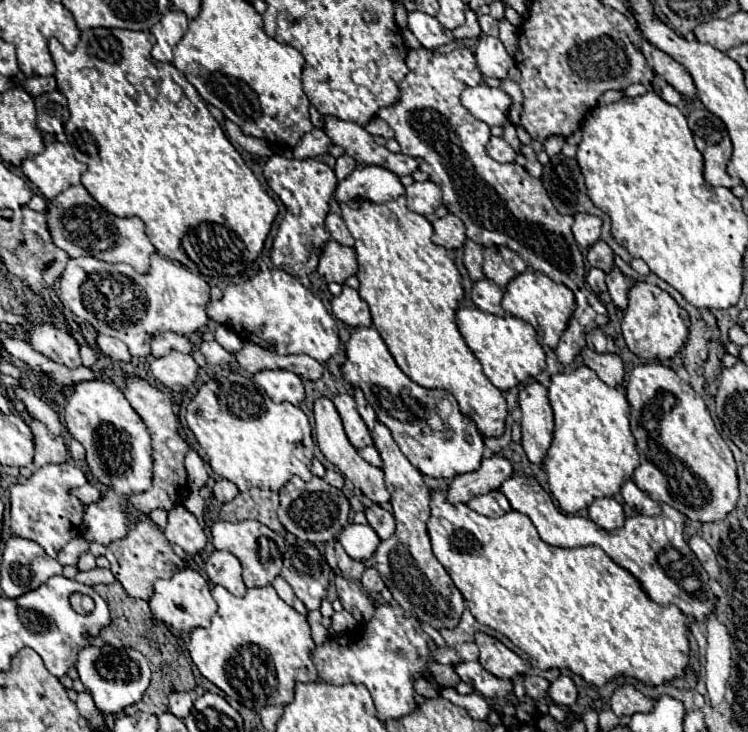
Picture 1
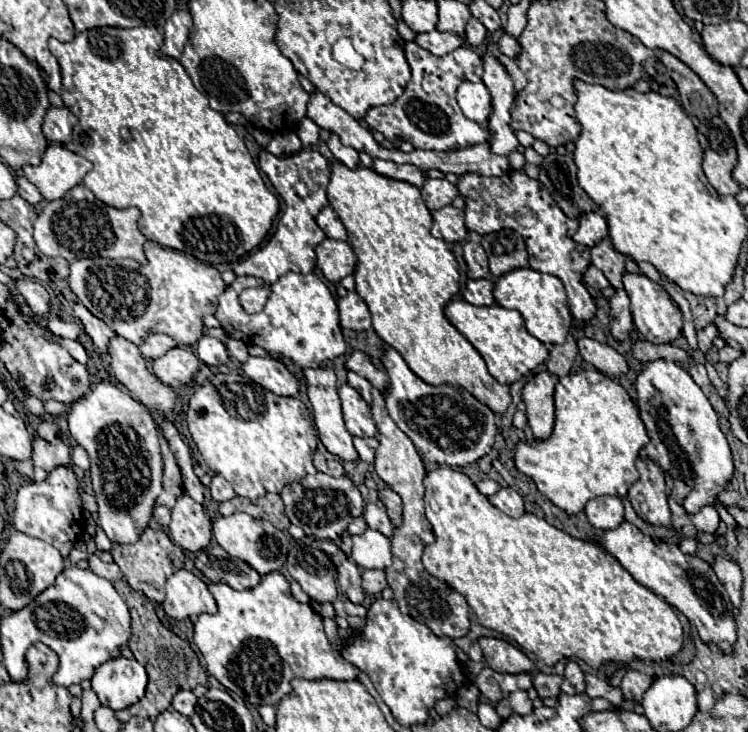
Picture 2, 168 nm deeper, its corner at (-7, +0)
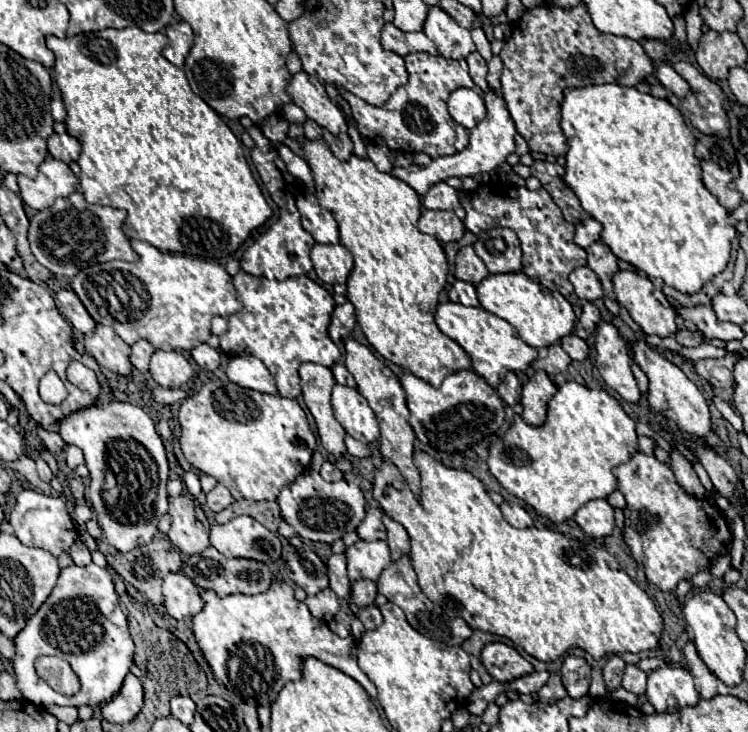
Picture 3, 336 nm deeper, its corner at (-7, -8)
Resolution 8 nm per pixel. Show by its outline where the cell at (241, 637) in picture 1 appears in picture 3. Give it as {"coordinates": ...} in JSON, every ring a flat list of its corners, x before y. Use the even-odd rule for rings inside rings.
{"coordinates":[[274,582,266,592,256,596,232,594,218,598,212,590,200,590,200,596,204,608,192,618,192,632,216,680,244,702,270,706,286,682,302,678,300,662,304,656,314,656,342,670,376,698,376,686,352,658,354,636,336,636,322,620,310,614,304,602,294,598,294,590,286,582]]}

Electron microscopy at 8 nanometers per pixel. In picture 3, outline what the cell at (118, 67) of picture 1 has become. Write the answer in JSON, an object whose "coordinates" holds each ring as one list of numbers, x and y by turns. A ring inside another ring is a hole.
{"coordinates":[[130,26,130,28,106,28,100,32,92,32,92,34,82,34,82,36,66,36,66,38,56,38,56,36,46,36,46,46,54,52,56,56,56,64,54,64,54,76,56,76,56,84,62,92,62,100,64,100,64,108,68,112,66,118,66,130,70,136,74,136,80,146,82,146,82,154,78,160,80,166,80,186,82,186,82,194,86,196,88,202,92,204,100,204,100,206,112,206,112,208,120,208,126,210,126,220,122,224,122,230,126,232,128,238,138,238,138,240,146,240,152,246,156,246,162,252,180,252,186,256,200,256,200,258,208,258,208,260,222,260,232,256,238,246,256,230,260,228,270,216,272,216,272,208,268,206,268,202,262,196,262,190,258,188,252,170,246,162,242,144,238,142,238,138,234,136,234,132,226,126,226,122,198,96,192,92,188,78,184,74,182,68,176,68,174,64,170,64,164,56,162,50,168,44,166,34,162,32,144,32,138,26]]}

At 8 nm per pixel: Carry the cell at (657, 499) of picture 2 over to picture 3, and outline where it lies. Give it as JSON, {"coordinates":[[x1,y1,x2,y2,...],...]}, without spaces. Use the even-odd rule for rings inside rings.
{"coordinates":[[636,452,628,462,614,470,618,490,626,498,624,540,632,558,644,568,646,578,664,592,674,592,680,580,690,580,696,572,710,570,720,550,732,542,724,512,706,498,688,494,674,478,666,462]]}

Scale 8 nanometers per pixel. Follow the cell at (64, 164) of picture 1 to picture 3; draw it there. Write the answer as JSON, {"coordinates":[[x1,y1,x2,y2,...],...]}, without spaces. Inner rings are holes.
{"coordinates":[[48,156,40,168,36,178,26,178,24,174,18,174,18,188,20,198,26,206,34,210,44,210,54,204,60,196,70,196,76,192,78,178,72,174,68,164,54,160]]}

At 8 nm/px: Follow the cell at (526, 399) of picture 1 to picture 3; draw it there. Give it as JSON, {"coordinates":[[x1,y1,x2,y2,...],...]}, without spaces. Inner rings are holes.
{"coordinates":[[536,370,522,388,522,398,520,398,520,404,524,408,522,418,532,426,544,424,546,406,548,406,550,398,556,394,556,390,558,388,548,378,548,374,544,370]]}

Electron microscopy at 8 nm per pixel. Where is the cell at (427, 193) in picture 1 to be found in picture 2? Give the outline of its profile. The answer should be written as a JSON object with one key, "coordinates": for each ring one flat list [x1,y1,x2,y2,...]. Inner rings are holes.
{"coordinates":[[426,180,422,186,422,200,430,212,440,210,458,196,458,190,448,180]]}

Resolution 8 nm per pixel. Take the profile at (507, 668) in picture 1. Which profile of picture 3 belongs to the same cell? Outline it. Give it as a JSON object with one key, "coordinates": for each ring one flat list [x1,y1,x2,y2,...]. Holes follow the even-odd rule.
{"coordinates":[[504,642,486,644,482,650,482,664,488,670,488,674,502,684,508,684,520,676,534,672,534,666,528,660,524,660,516,652,516,648]]}

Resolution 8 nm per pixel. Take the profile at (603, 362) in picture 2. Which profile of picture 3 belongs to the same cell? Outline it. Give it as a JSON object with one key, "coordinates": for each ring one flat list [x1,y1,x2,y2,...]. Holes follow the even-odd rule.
{"coordinates":[[568,334,564,338,560,338,560,346,564,348,564,352,572,358,572,360,584,360,588,358,588,346,582,338,578,338,576,334]]}

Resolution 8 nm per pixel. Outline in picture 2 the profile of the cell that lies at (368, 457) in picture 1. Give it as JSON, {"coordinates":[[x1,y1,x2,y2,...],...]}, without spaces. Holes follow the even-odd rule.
{"coordinates":[[354,438,354,446,360,454,360,460,372,464,374,462,374,452,378,448,378,440,376,438]]}

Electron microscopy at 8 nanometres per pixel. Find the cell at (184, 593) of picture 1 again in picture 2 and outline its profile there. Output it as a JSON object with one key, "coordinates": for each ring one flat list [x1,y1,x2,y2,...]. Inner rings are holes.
{"coordinates":[[190,570,174,572,166,580,166,600,162,608,168,616,176,620,218,612,218,606,208,592,206,582,194,576]]}

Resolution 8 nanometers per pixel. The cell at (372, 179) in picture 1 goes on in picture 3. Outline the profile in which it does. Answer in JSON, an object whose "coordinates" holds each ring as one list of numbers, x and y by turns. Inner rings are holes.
{"coordinates":[[486,90,484,92,484,100,486,100,486,108,488,114,486,118,474,128,470,130,470,142,462,152,450,154,450,156,440,156,436,160,432,160,428,166,410,166,410,168,394,168,392,174,400,180,404,180,408,186,412,186,420,196,424,196,428,192,430,186,434,186,440,180,448,180,452,176,464,178,464,176,478,176,478,174,486,174,496,170,498,166,504,164,506,156,514,152,514,136,516,136,516,128,514,122,510,118,510,112,504,108,504,100,498,92,494,90]]}

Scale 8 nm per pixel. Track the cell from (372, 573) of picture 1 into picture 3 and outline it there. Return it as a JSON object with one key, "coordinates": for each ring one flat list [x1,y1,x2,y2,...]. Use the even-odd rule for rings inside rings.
{"coordinates":[[358,580,358,582,352,582,352,594,350,594,350,600,358,606,358,608,366,608,370,604,374,604,374,598,376,598,378,590,376,590,376,584,370,582,370,580]]}

